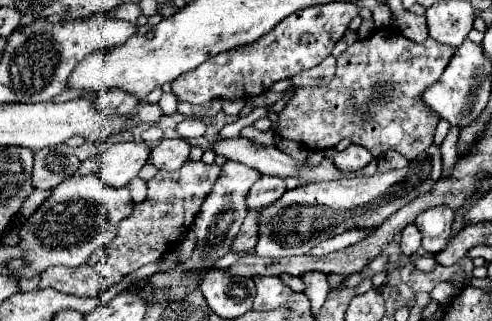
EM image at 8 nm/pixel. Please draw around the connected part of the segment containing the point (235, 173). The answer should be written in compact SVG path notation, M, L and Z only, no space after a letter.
M233 160L225 162L225 166L221 168L219 180L209 190L209 196L201 204L201 212L195 216L193 230L197 234L197 248L189 260L185 260L183 264L177 266L177 272L181 272L181 280L193 278L193 282L197 284L201 274L207 274L209 270L213 270L213 262L229 252L229 244L233 242L233 236L237 236L237 232L247 216L245 198L249 194L249 188L259 178L261 178L261 174L255 168L249 168L249 166L245 166L241 162L233 162Z

